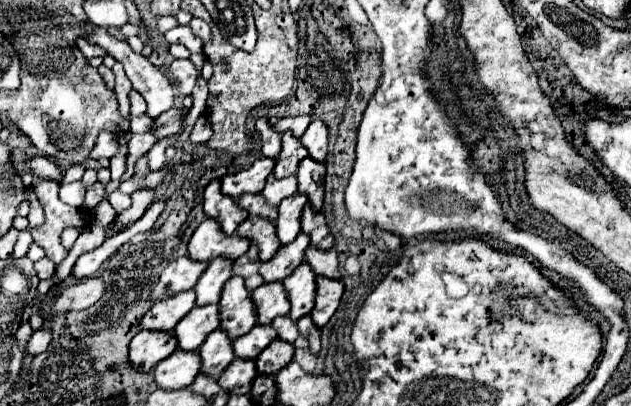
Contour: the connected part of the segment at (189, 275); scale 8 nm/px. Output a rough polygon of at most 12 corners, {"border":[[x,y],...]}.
{"border":[[189,256],[169,262],[153,302],[193,288],[209,262]]}

